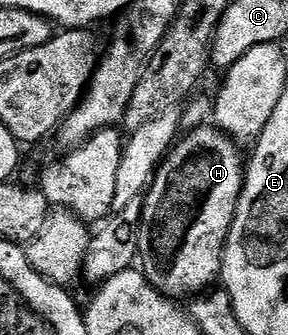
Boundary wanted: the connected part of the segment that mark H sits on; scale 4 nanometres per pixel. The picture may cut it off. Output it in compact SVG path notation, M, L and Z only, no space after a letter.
M208 128L185 132L177 140L160 164L146 194L150 245L152 241L152 253L156 256L156 274L151 274L150 280L155 289L169 299L191 299L211 290L217 284L220 269L224 266L224 244L228 242L236 204L240 202L240 193L244 189L246 157L245 154L244 157L240 154L241 146L219 128Z

